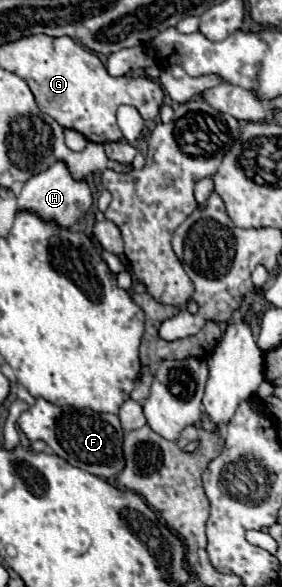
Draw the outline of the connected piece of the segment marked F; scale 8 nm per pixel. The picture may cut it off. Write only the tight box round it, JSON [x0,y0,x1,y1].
[18,398,124,480]

